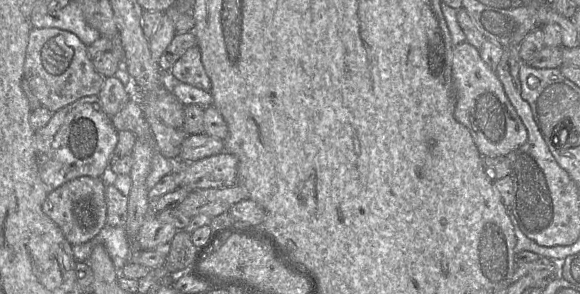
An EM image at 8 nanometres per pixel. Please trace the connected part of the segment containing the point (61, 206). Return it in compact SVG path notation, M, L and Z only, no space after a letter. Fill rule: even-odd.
M78 177L49 192L42 209L72 246L83 244L95 238L106 225L105 189L106 179Z

